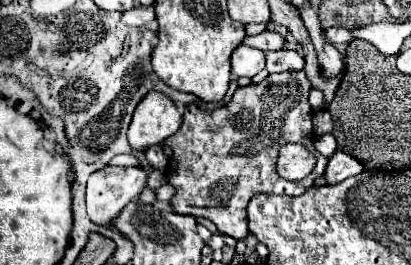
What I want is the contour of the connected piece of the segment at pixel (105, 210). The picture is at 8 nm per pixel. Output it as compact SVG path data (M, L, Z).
M105 166L89 176L87 214L99 226L111 226L111 220L123 206L135 200L147 184L141 166Z

